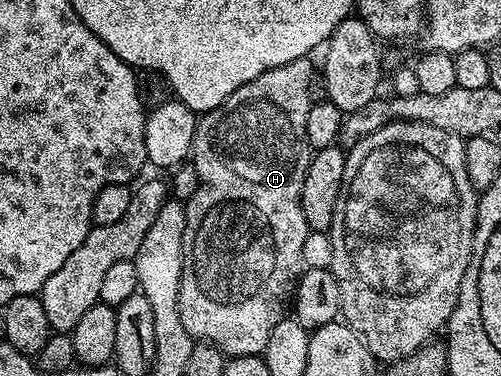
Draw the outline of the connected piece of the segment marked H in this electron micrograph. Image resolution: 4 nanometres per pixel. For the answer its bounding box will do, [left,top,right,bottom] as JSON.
[180,57,316,358]

